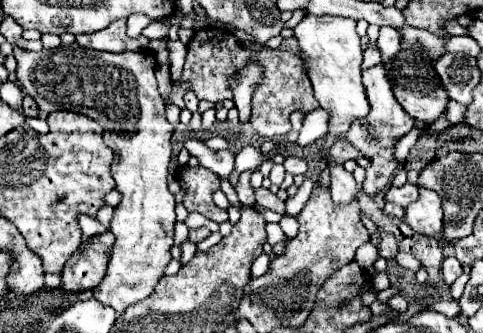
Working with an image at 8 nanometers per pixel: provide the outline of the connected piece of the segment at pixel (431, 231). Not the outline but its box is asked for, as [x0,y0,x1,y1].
[404,187,442,237]

